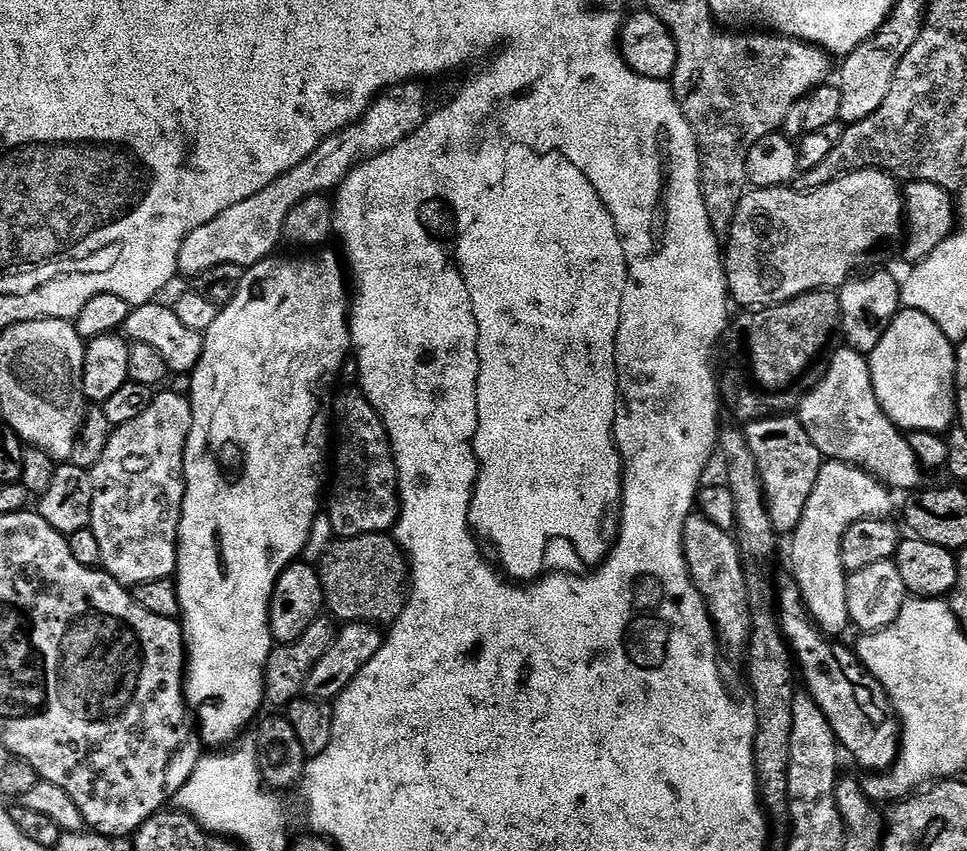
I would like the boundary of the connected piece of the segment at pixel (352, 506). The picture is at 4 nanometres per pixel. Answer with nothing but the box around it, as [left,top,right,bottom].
[326,390,400,537]

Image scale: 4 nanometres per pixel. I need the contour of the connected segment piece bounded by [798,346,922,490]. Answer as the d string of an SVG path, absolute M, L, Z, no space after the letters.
M847 346L838 348L831 353L823 369L824 377L813 383L798 405L798 415L806 434L810 434L810 442L814 442L828 460L841 460L844 464L865 468L889 489L921 487L922 469L918 458L914 458L914 450L910 450L907 435L882 410L874 394L867 359Z

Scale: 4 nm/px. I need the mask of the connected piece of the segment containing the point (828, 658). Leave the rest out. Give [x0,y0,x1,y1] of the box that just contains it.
[774,570,900,774]

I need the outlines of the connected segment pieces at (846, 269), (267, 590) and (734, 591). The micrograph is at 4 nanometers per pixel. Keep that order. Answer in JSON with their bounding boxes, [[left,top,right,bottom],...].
[[723,168,905,310],[176,252,353,750],[684,511,752,657]]

